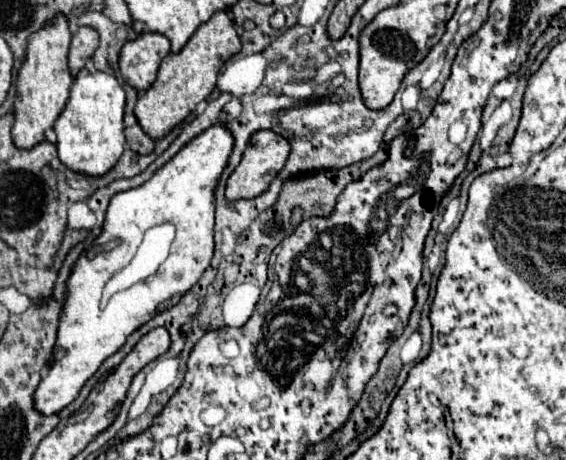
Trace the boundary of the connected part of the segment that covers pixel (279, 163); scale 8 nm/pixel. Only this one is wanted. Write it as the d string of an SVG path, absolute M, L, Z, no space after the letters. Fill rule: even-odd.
M274 131L254 133L250 143L248 143L248 149L246 149L242 161L240 161L240 165L234 169L234 173L228 179L226 197L232 199L232 201L234 199L254 199L260 193L264 193L270 187L270 183L274 181L274 177L284 169L290 151L292 151L292 147L282 135L278 135Z

